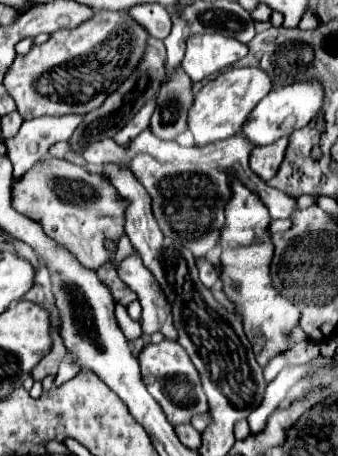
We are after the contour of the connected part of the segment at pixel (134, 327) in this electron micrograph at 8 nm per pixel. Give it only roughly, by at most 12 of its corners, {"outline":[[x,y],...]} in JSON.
{"outline":[[116,304],[116,320],[128,340],[142,334],[140,322],[132,320],[126,306]]}

